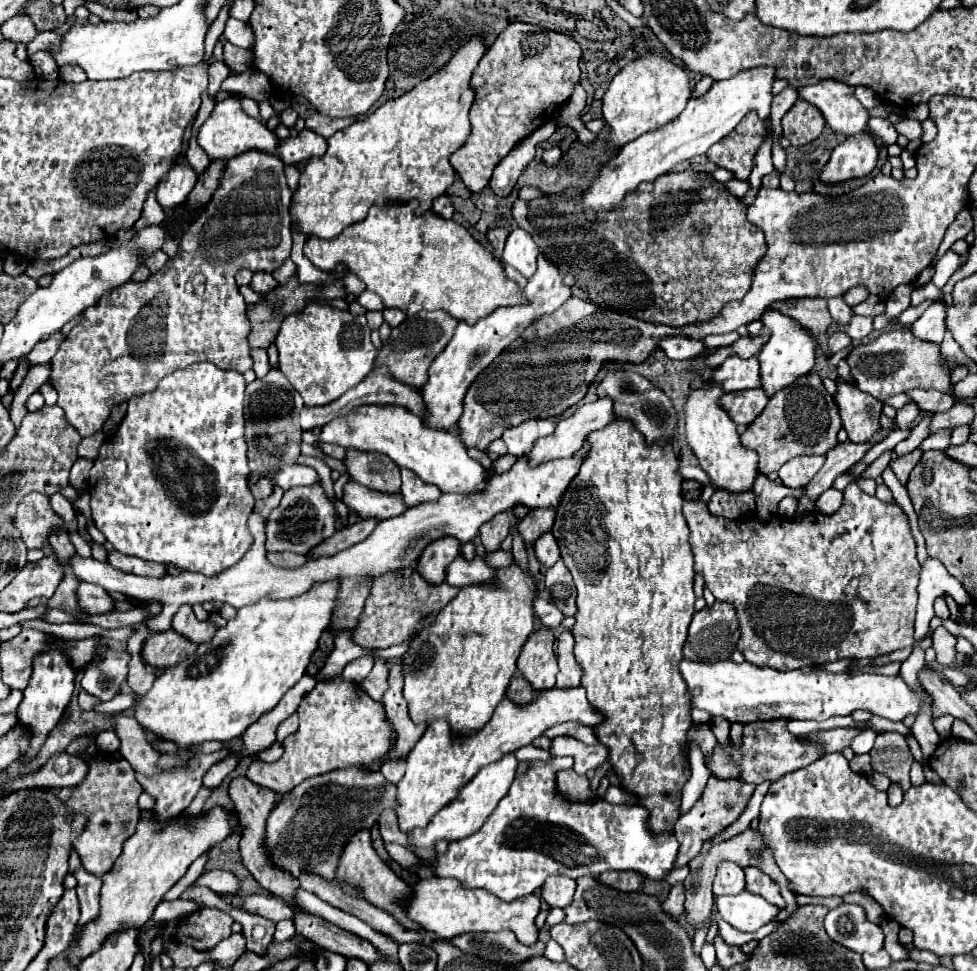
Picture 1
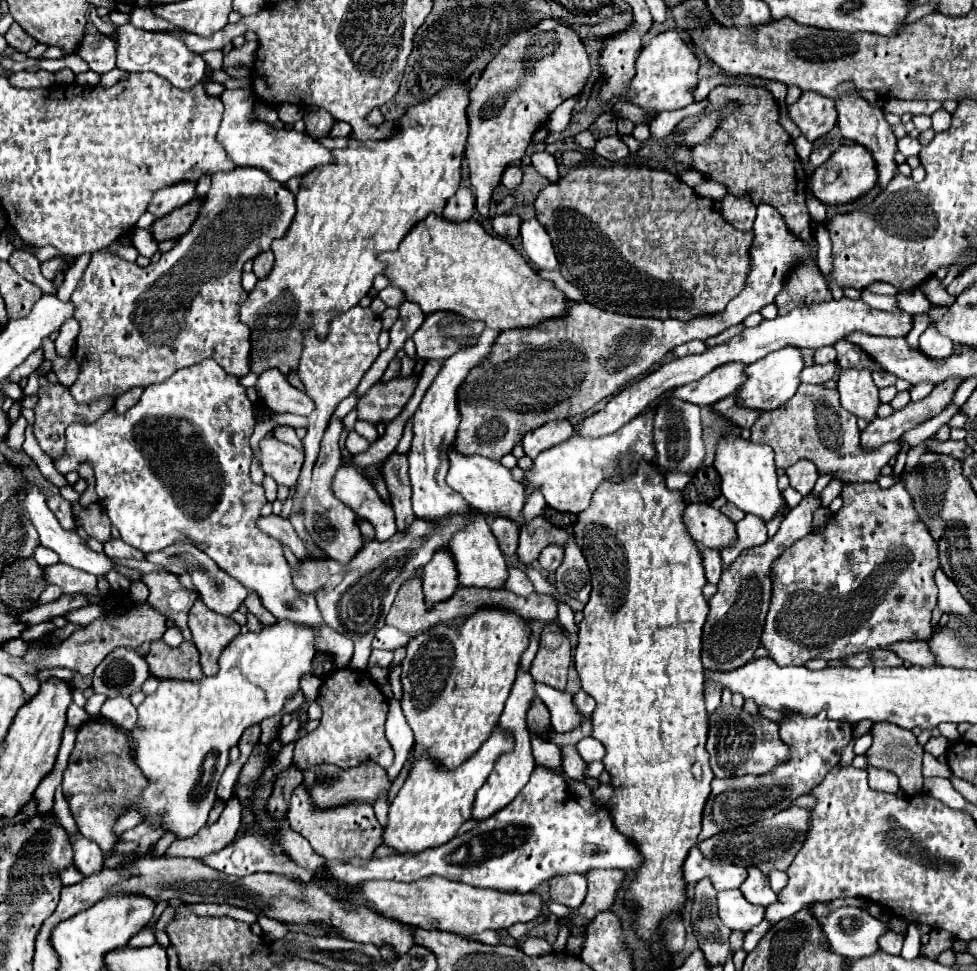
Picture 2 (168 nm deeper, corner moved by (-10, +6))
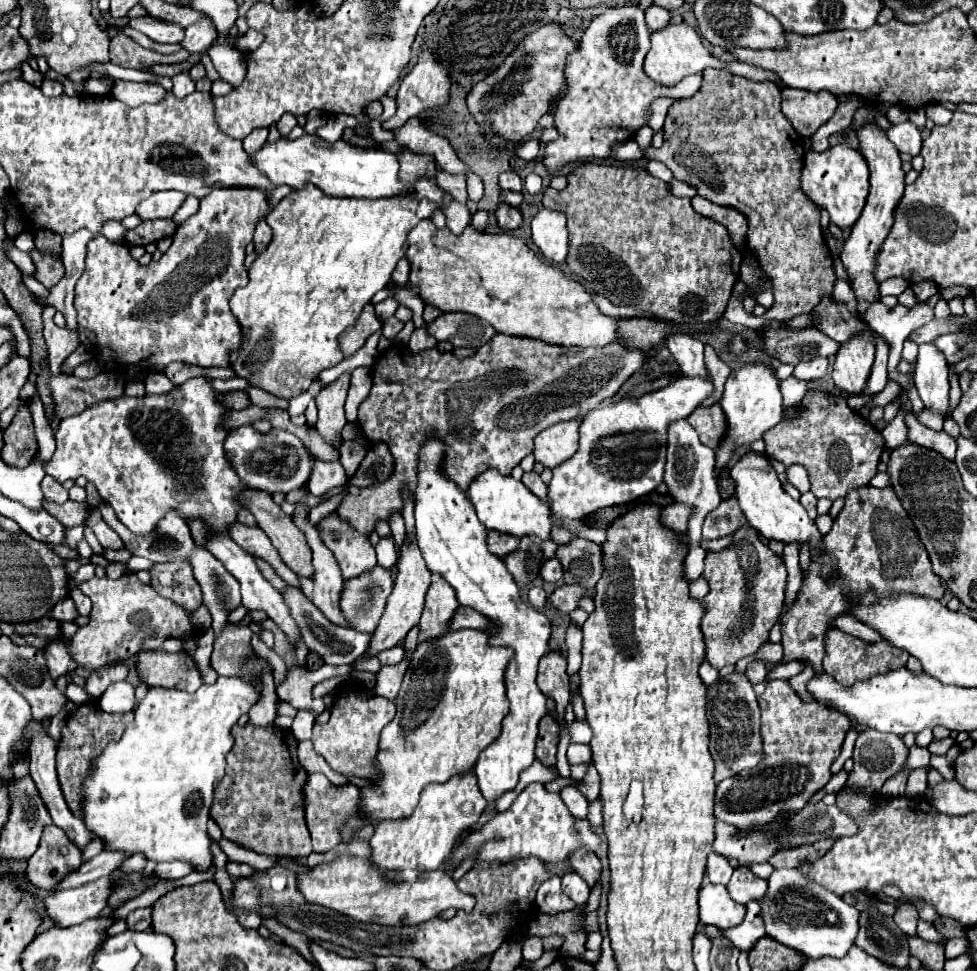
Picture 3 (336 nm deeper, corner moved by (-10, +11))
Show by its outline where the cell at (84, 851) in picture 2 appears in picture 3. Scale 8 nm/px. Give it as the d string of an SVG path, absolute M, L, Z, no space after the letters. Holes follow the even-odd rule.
M36 733L32 737L32 743L30 743L30 775L48 807L48 813L54 821L54 825L58 825L60 829L64 829L64 833L68 835L68 839L72 839L72 843L76 843L76 847L86 847L90 841L92 841L92 835L88 835L88 827L84 827L82 819L72 815L72 811L68 809L66 801L64 801L64 795L62 795L62 789L60 789L60 783L58 783L58 777L56 777L56 743L54 739L50 737L50 733Z

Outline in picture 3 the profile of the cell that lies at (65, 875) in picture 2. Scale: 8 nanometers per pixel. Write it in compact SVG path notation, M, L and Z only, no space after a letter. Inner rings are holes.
M48 825L42 831L40 847L28 861L26 879L34 887L54 891L56 883L60 883L60 879L64 879L68 873L76 871L80 863L84 863L82 851L68 841L60 827Z

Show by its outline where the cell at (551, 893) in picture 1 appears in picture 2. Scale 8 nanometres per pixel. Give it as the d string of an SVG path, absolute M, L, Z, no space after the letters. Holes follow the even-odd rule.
M580 874L556 876L550 882L550 898L566 904L568 908L578 908L586 898L586 880Z

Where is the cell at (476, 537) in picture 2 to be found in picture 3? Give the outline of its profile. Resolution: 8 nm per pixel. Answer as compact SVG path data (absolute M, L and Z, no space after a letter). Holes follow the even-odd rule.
M438 435L426 437L418 451L414 515L420 551L426 567L440 573L454 587L460 605L472 607L492 621L492 629L488 629L490 643L514 649L514 659L506 669L506 697L510 701L510 711L502 721L500 735L480 753L474 767L484 799L494 803L506 791L516 787L520 773L536 759L534 743L538 737L538 721L546 715L546 695L536 685L536 669L540 657L548 653L550 619L520 599L518 585L514 585L504 559L488 551L488 529L476 517L476 509L466 493L444 473L444 451L446 443Z

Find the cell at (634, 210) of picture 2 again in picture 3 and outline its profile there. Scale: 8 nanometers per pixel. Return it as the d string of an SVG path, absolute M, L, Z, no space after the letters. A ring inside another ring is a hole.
M582 163L578 165L572 173L566 175L568 185L562 191L556 191L552 187L548 187L544 191L542 197L542 205L546 209L556 209L560 213L566 215L566 225L568 225L568 233L570 233L570 243L568 243L568 259L566 265L570 269L572 275L576 275L580 281L586 281L586 291L596 293L606 297L612 305L626 305L626 307L636 307L638 311L646 311L656 315L658 319L664 321L686 321L686 323L706 323L706 321L716 321L724 315L724 309L728 305L728 299L732 295L734 283L738 281L738 273L740 273L740 265L742 265L742 253L740 249L732 243L726 227L722 227L720 223L698 215L692 209L690 199L686 197L674 197L668 183L652 177L646 169L642 167L630 167L630 165L598 165L598 163Z

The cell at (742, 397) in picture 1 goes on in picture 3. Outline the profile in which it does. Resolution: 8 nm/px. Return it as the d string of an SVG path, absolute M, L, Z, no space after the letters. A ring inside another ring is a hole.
M718 403L710 407L698 407L692 415L688 415L688 421L698 431L700 441L712 449L716 449L720 443L724 443L724 431L726 431L726 419L724 411Z

